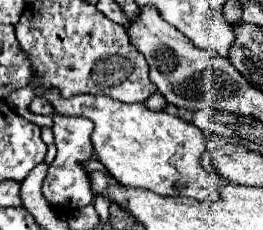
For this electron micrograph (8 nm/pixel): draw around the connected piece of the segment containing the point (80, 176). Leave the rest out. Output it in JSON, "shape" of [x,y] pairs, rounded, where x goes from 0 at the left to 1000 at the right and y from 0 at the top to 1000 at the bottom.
{"shape":[[[137,426],[122,435],[114,478],[129,496],[167,496],[167,504],[198,504],[205,513],[205,626],[221,643],[221,678],[198,704],[198,722],[183,730],[183,757],[167,774],[167,809],[160,809],[160,843],[167,861],[190,878],[190,896],[266,896],[281,913],[335,896],[357,878],[357,843],[342,817],[342,774],[335,757],[312,739],[312,704],[350,687],[350,617],[342,617],[342,583],[357,565],[357,539],[335,513],[274,513],[274,504],[228,504],[213,496],[190,452],[167,426]]]}

